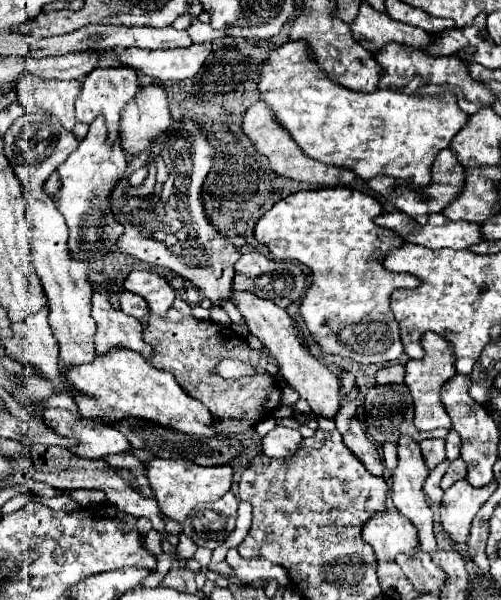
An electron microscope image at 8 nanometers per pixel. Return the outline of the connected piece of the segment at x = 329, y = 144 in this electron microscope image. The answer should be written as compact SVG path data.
M288 41L270 51L270 57L260 63L258 93L268 109L274 113L280 127L290 133L304 155L326 165L350 169L362 179L372 179L376 175L402 179L410 189L420 189L430 183L430 167L436 153L450 145L452 137L464 127L468 119L468 115L460 111L452 95L424 97L388 89L374 93L348 91L318 69L318 65L310 59L304 41Z

